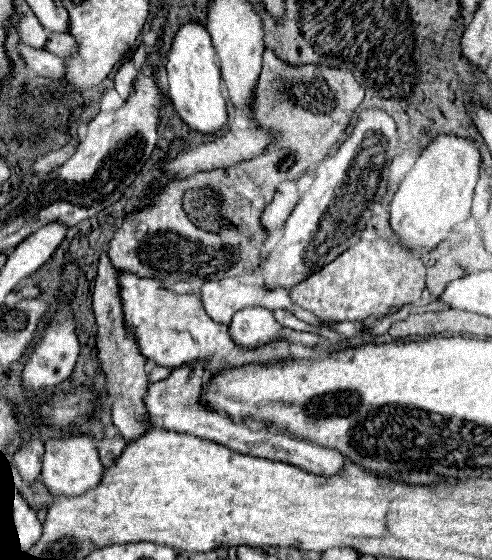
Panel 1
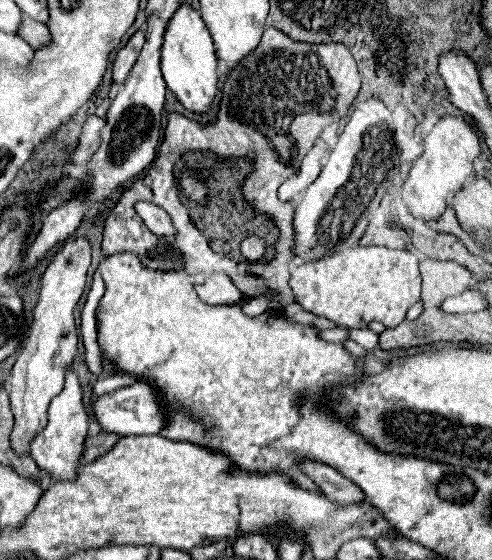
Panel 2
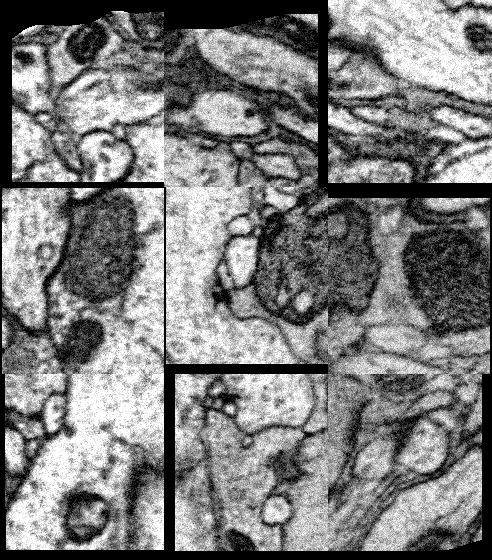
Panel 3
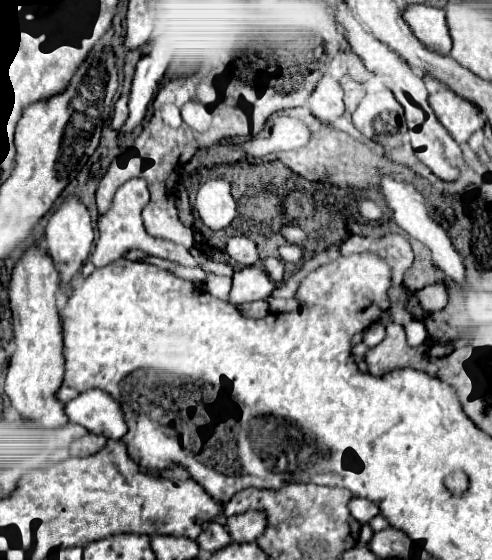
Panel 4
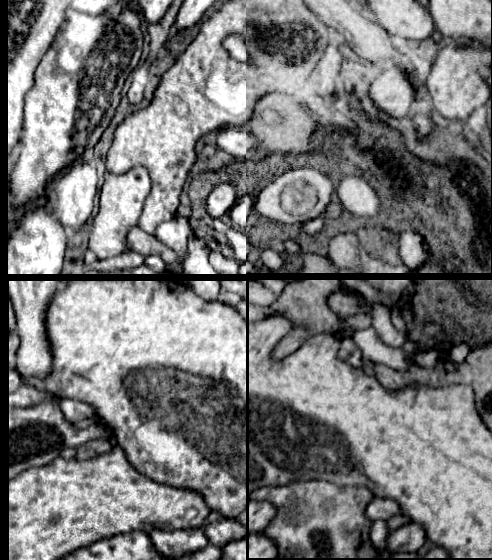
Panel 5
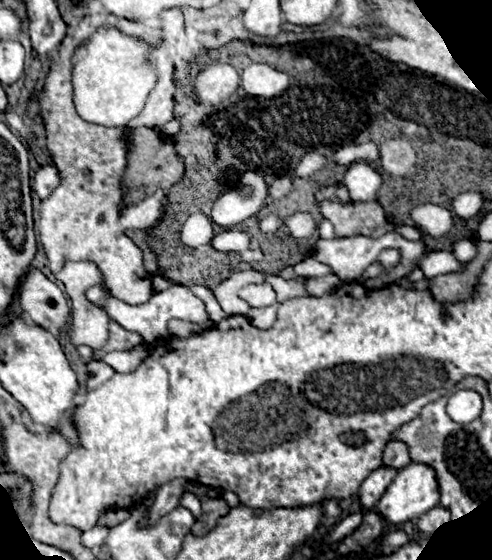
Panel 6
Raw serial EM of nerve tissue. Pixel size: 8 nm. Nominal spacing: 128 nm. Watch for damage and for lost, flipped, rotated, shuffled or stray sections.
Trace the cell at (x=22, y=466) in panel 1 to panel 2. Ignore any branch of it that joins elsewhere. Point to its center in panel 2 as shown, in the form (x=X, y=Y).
(x=39, y=377)

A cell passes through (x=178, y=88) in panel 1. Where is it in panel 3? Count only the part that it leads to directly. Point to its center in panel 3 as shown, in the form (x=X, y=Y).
(x=476, y=166)

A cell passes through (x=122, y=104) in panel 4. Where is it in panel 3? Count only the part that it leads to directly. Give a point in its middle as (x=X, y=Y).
(x=379, y=115)

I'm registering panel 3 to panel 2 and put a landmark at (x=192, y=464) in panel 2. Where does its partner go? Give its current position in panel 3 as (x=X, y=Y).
(x=57, y=262)

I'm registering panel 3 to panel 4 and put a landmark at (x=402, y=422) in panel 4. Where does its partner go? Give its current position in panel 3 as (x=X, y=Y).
(x=139, y=449)

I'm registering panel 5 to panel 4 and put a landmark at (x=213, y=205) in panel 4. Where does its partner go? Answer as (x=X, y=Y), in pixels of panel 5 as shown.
(x=221, y=199)

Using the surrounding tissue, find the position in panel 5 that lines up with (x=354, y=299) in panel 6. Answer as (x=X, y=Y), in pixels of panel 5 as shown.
(x=326, y=355)

